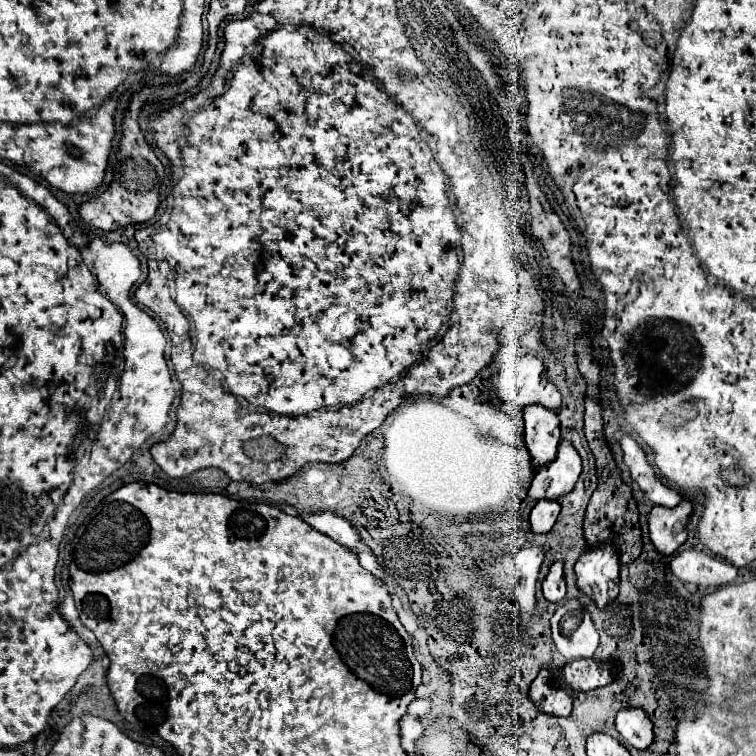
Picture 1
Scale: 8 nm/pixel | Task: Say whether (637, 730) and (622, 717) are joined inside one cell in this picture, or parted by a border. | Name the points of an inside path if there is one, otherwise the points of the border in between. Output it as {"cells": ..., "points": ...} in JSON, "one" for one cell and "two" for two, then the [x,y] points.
{"cells":"one","points":[[637,729]]}

